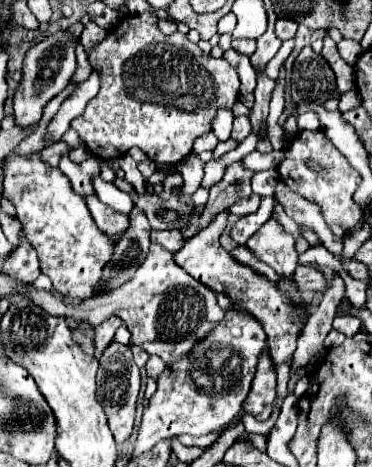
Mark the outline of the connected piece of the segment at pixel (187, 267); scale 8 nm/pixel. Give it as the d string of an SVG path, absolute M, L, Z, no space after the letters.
M228 211L218 213L216 219L206 229L202 229L194 237L186 239L184 247L174 253L174 259L196 281L212 287L214 291L226 291L232 301L236 299L240 305L246 307L246 311L250 315L254 315L262 323L262 327L264 327L264 331L268 335L268 353L270 353L270 359L274 359L274 367L278 367L280 363L286 363L286 361L292 359L294 349L296 349L296 339L298 339L298 335L302 331L302 325L304 325L304 319L306 319L306 311L296 309L294 305L290 305L286 301L286 297L282 297L278 293L278 289L274 287L272 281L268 281L262 275L254 273L250 267L238 263L220 245L218 237L220 237L220 233L226 227L226 217L228 217Z

